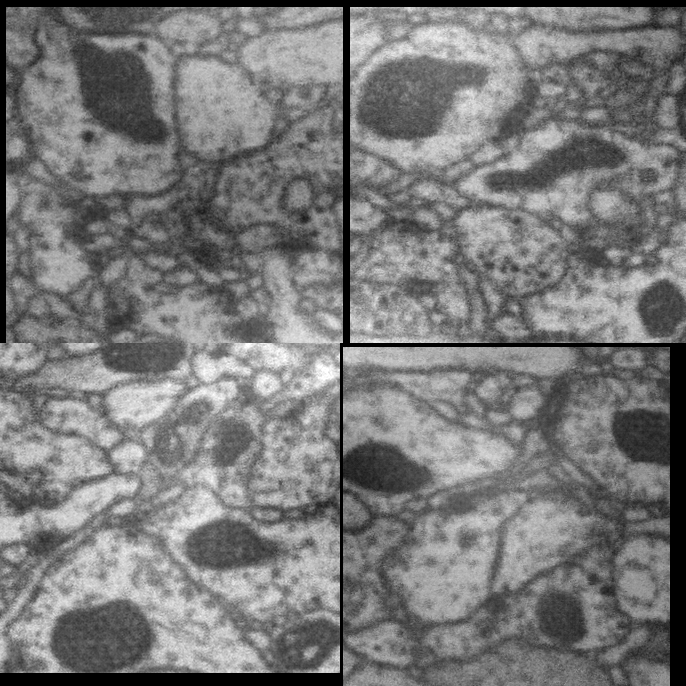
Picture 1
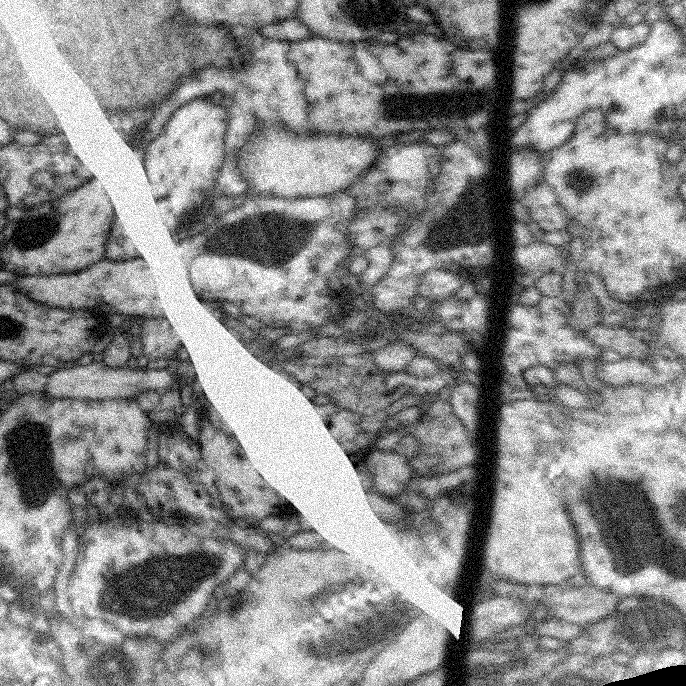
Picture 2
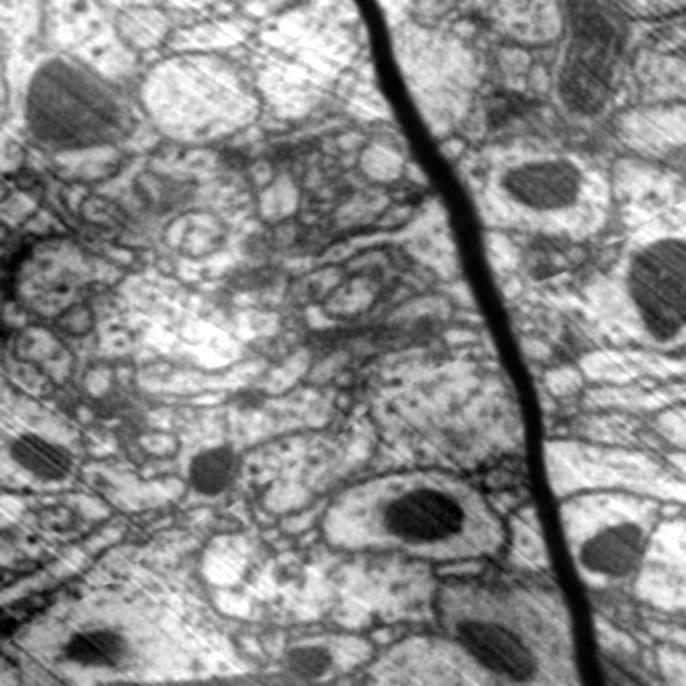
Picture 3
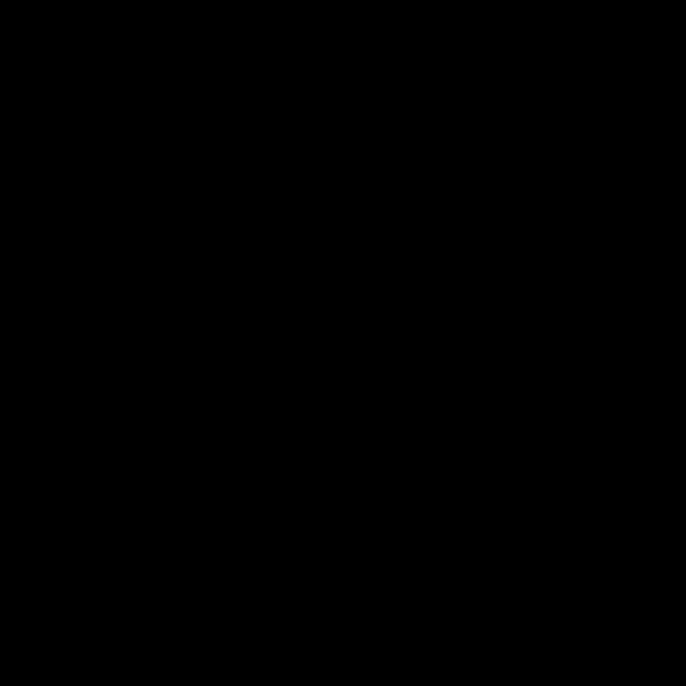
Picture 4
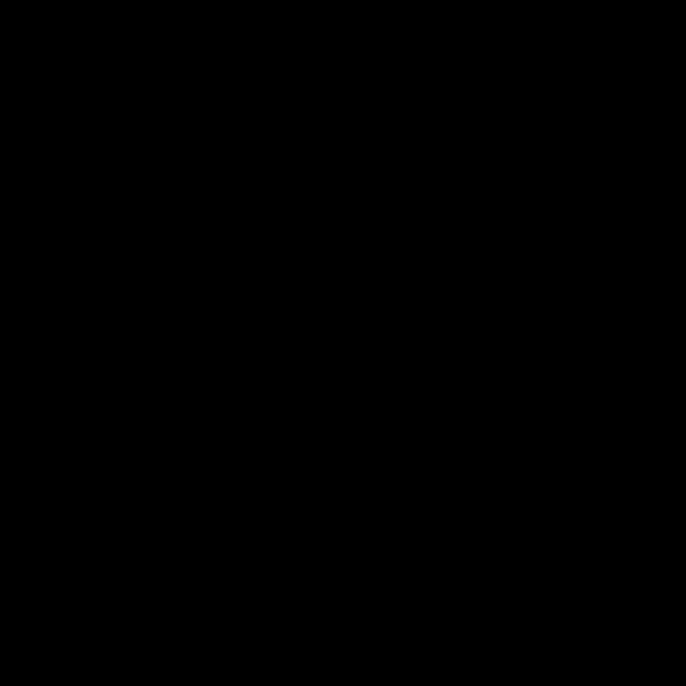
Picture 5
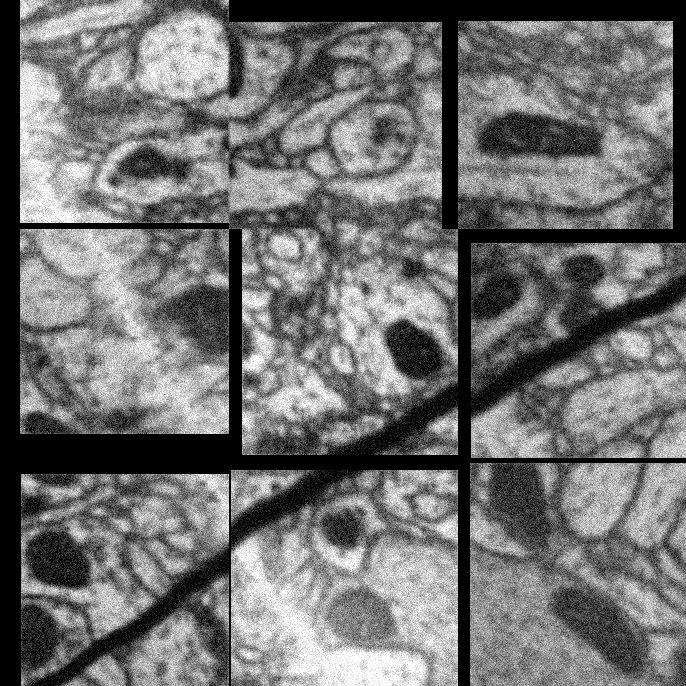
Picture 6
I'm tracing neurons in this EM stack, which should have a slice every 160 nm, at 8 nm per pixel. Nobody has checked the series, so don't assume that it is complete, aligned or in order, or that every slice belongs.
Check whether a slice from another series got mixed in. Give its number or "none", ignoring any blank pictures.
none

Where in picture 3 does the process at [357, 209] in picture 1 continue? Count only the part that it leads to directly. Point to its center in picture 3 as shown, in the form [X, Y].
[380, 162]

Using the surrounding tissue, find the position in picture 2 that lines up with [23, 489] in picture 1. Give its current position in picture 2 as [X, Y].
[620, 120]

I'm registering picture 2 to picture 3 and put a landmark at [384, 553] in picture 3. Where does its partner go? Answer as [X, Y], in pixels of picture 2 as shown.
[327, 108]

